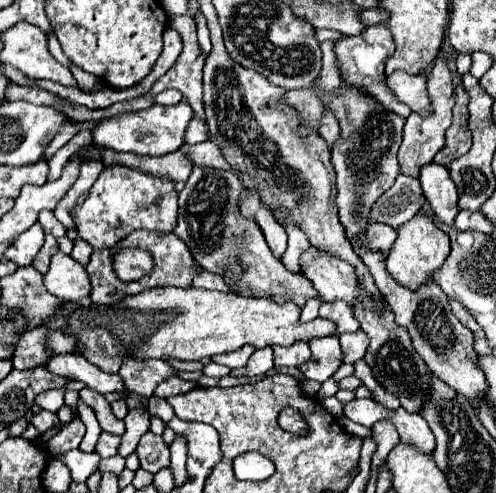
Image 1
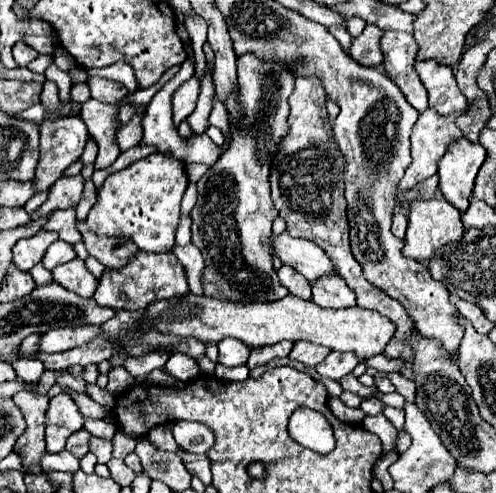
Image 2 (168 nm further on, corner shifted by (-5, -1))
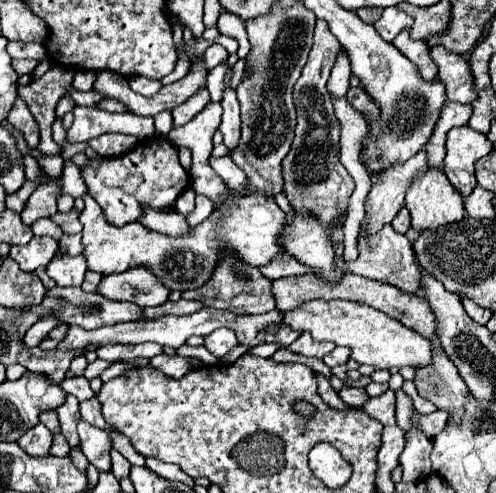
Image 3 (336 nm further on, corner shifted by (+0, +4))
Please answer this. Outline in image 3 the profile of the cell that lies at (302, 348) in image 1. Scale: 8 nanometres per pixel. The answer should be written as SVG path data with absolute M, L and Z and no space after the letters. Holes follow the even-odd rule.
M301 333L301 337L295 343L291 343L291 347L289 347L289 351L305 355L305 357L323 357L333 349L335 349L335 343L329 343L329 341L317 343L311 339L311 335L305 335L305 333Z

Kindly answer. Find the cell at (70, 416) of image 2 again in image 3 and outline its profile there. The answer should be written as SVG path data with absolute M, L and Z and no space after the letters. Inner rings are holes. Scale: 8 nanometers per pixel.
M55 433L53 435L53 445L51 445L49 453L55 455L55 457L67 457L69 455L69 443L63 437L63 433Z

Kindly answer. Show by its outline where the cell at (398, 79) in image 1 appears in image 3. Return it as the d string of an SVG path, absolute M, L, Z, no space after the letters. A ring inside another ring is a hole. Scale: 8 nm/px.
M433 47L429 55L439 67L437 79L445 85L447 103L473 103L473 99L477 99L477 93L471 85L473 77L469 77L467 59L445 51L445 47Z

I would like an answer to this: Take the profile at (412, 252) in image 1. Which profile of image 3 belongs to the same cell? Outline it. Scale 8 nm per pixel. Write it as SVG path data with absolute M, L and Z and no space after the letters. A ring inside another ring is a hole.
M429 169L421 179L413 181L413 185L405 195L405 207L411 213L411 227L417 233L427 229L439 229L449 223L457 223L465 215L463 197L457 193L457 189L453 189L453 185L449 183L449 179L441 169Z

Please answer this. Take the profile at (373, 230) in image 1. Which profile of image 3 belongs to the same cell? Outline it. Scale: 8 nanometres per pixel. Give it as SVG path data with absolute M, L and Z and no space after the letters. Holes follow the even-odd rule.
M403 207L403 209L395 215L395 219L391 221L391 227L393 227L397 233L405 233L405 231L409 229L409 225L411 225L409 219L411 219L411 217L409 217L409 211Z

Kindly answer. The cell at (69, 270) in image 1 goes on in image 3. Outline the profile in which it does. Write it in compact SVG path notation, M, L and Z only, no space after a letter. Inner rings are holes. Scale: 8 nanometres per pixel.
M63 255L61 259L51 259L51 263L47 265L47 275L59 287L81 287L85 271L87 271L87 263L83 255L77 257Z

